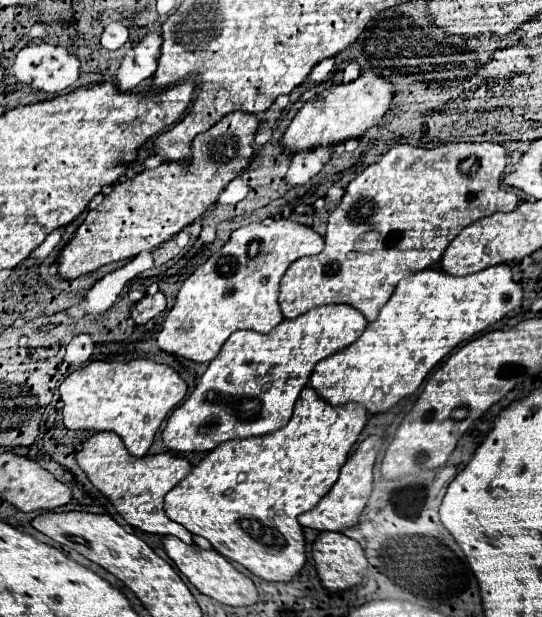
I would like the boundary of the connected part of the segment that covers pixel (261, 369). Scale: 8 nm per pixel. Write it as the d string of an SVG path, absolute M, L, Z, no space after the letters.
M327 304L313 308L293 320L283 320L267 334L233 332L223 344L217 358L207 366L201 382L195 386L191 396L181 402L169 416L163 430L165 446L173 452L209 452L227 440L263 436L283 428L289 422L293 404L299 398L299 392L307 386L315 364L353 344L363 334L365 326L367 320L357 308L349 304Z

